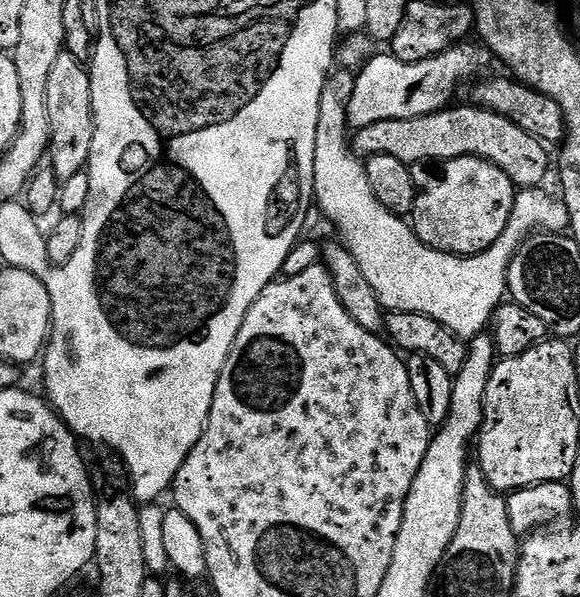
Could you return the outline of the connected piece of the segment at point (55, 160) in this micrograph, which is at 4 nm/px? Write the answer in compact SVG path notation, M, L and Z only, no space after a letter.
M66 50L57 58L52 71L49 72L46 100L51 136L47 153L49 166L58 176L60 183L63 183L77 172L86 169L95 131L95 122L92 120L91 75L84 63Z

